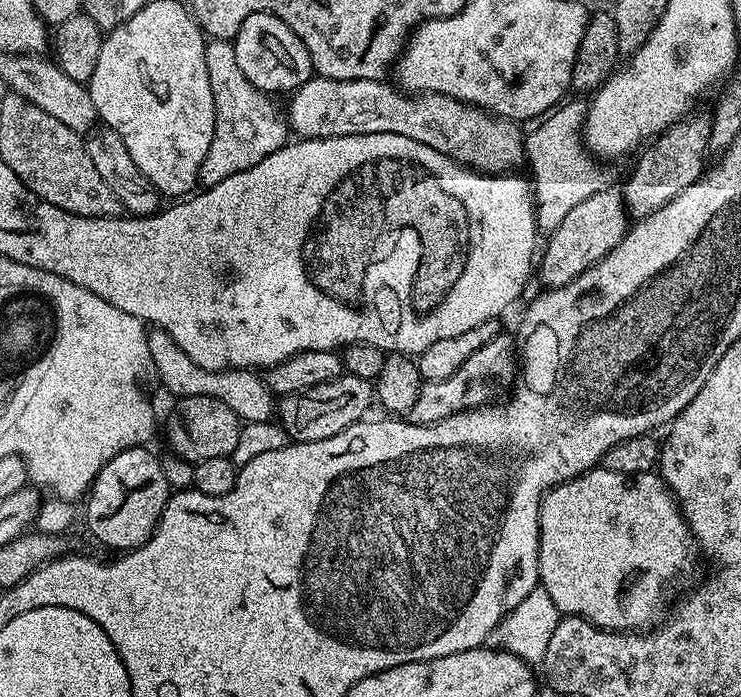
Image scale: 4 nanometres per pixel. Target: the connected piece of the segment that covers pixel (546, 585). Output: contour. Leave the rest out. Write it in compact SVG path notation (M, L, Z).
M603 466L591 468L573 480L567 480L554 485L540 499L540 545L538 546L538 570L540 571L539 587L550 594L554 606L564 616L580 616L589 620L596 628L606 628L610 632L631 632L633 630L648 630L661 619L664 608L664 591L672 584L672 579L688 564L688 559L694 553L694 541L688 523L680 512L680 506L672 491L665 486L664 480L655 471L646 474L614 474L614 470L606 470Z

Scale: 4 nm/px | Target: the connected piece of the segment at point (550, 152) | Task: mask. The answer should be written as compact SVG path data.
M571 100L545 115L535 125L537 128L527 133L524 142L526 164L532 167L530 180L534 185L536 226L544 234L558 230L558 226L562 226L562 218L566 218L578 202L586 202L586 198L598 190L599 184L596 183L600 180L600 172L596 169L597 161L590 155L582 135L586 104L585 101Z

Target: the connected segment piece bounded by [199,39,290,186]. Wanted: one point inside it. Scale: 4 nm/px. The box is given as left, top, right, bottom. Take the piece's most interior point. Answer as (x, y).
(248, 127)

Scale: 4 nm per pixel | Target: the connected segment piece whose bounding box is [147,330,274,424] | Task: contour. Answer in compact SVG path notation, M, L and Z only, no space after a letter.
M152 330L148 335L148 358L151 371L156 371L158 379L164 383L168 392L173 392L173 397L205 396L218 398L218 402L226 402L230 410L242 422L248 420L252 424L264 424L274 416L274 393L268 389L263 375L250 368L231 368L227 372L207 372L198 366L191 358L183 353L182 348L170 338L170 334L159 330Z

